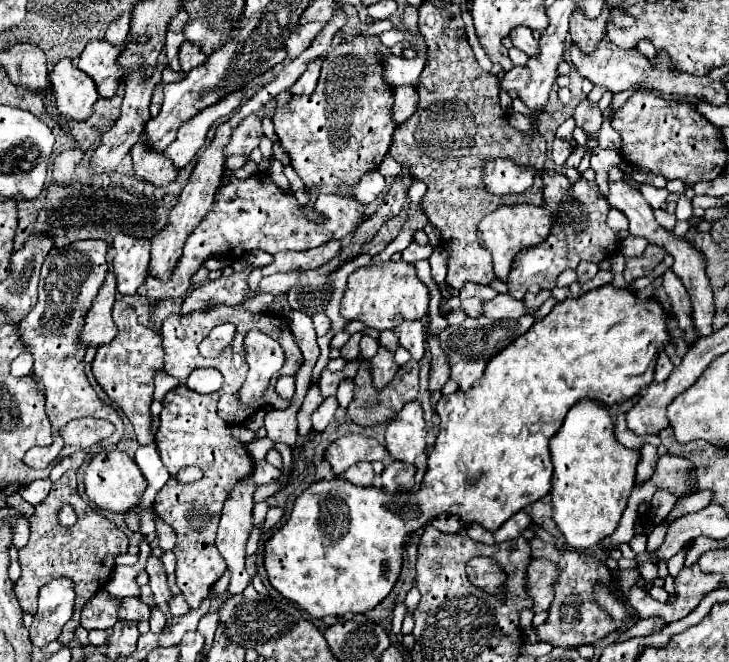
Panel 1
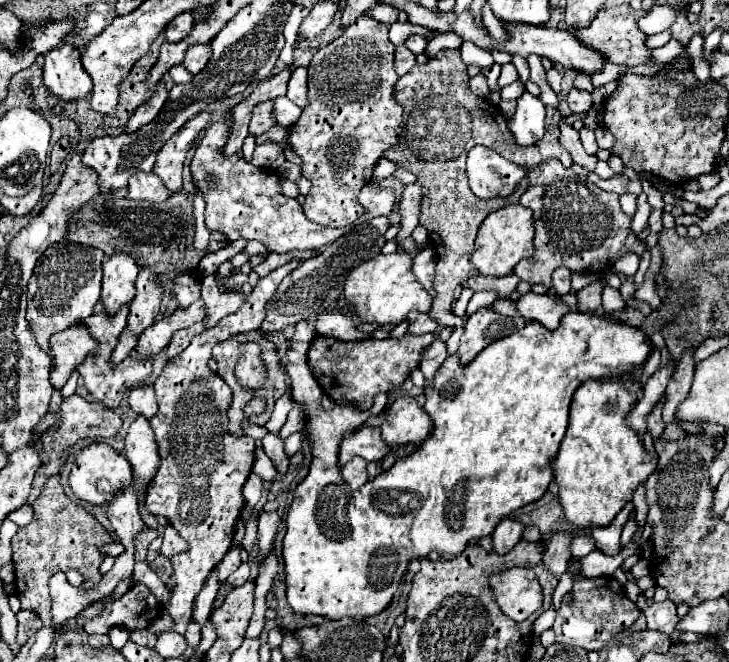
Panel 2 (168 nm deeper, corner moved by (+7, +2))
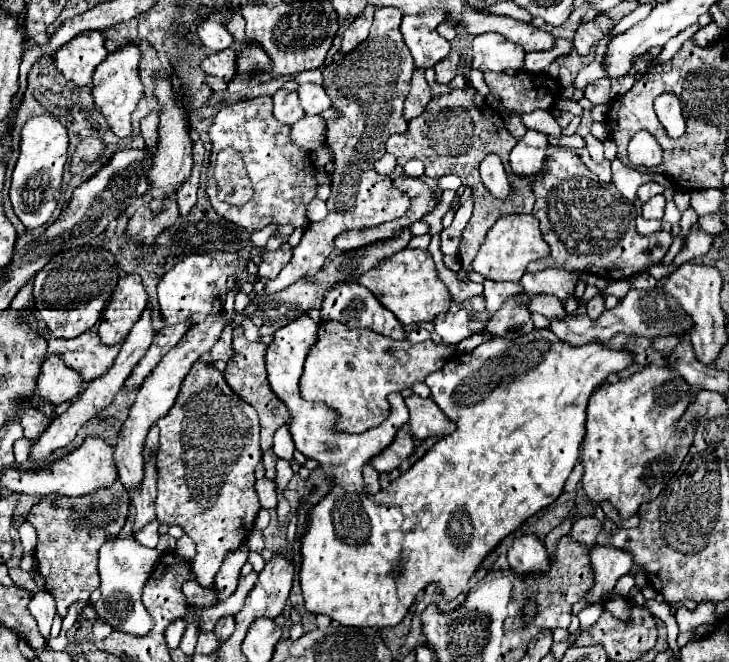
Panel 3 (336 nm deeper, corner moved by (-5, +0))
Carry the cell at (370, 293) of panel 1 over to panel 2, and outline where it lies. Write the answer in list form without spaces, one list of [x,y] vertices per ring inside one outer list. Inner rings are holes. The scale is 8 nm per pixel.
[[[406,252],[380,254],[356,266],[344,282],[344,298],[360,322],[378,322],[382,326],[402,322],[410,312],[428,312],[432,296],[412,274],[412,260]]]

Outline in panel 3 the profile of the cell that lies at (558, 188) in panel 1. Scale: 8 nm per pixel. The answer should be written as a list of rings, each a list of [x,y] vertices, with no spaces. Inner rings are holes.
[[[558,150],[546,158],[546,170],[542,170],[542,174],[532,182],[532,192],[536,196],[532,214],[540,220],[540,232],[550,246],[550,254],[542,260],[532,262],[528,266],[528,272],[538,272],[538,270],[546,270],[546,268],[566,268],[566,270],[580,270],[586,274],[596,274],[608,282],[624,280],[652,264],[660,264],[674,240],[672,234],[664,232],[664,230],[658,230],[650,236],[640,236],[636,230],[634,204],[630,200],[626,200],[614,188],[614,184],[602,184],[596,178],[596,174],[592,174],[580,162],[578,154],[572,150]]]

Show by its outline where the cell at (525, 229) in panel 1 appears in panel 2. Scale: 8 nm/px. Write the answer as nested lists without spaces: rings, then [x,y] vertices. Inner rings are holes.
[[[522,204],[516,206],[504,206],[496,212],[492,212],[478,230],[474,252],[472,252],[472,264],[478,268],[482,276],[508,276],[512,268],[522,260],[530,258],[534,252],[532,246],[534,240],[534,216],[530,208],[524,208]]]

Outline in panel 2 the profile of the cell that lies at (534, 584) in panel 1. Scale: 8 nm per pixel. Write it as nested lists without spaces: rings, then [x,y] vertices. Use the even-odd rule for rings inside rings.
[[[558,532],[558,534],[554,534],[550,538],[548,548],[544,552],[542,564],[556,578],[560,578],[566,572],[566,568],[568,568],[568,560],[570,560],[568,544],[570,544],[570,536],[566,532]]]

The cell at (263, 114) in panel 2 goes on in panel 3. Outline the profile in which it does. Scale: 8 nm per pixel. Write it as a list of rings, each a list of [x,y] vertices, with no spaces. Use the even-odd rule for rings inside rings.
[[[280,88],[274,94],[274,116],[276,116],[276,120],[280,120],[284,124],[294,124],[306,116],[304,108],[298,102],[298,94],[294,90],[286,92]]]

